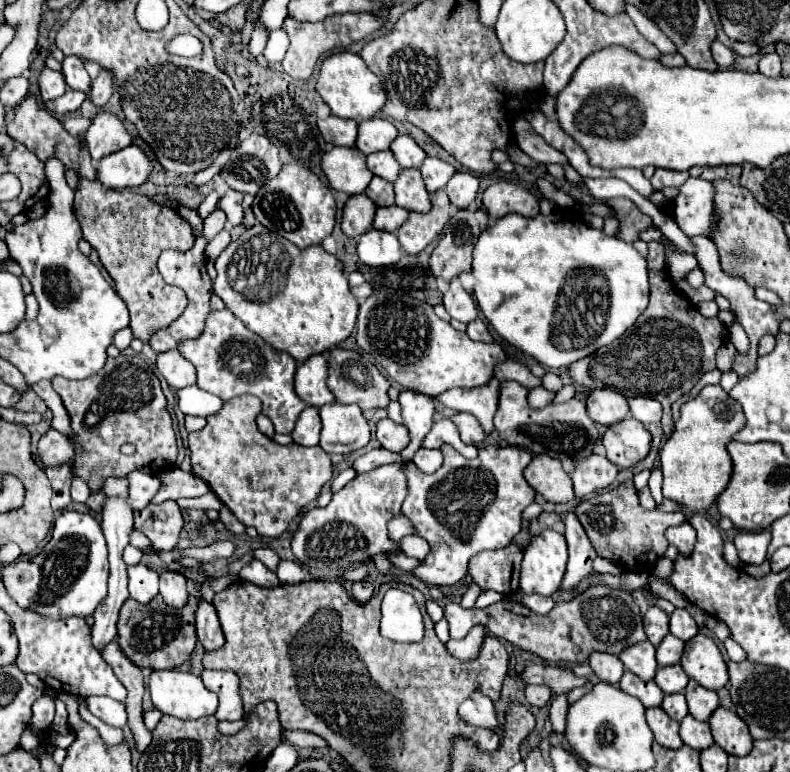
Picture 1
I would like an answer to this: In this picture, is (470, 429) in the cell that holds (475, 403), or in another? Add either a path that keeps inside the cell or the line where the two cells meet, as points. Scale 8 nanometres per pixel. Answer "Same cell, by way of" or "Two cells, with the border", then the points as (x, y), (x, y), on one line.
Two cells, with the border (455, 412), (471, 413), (471, 415), (474, 415), (476, 417), (476, 420), (479, 420), (479, 423), (482, 423), (483, 429), (490, 435)

